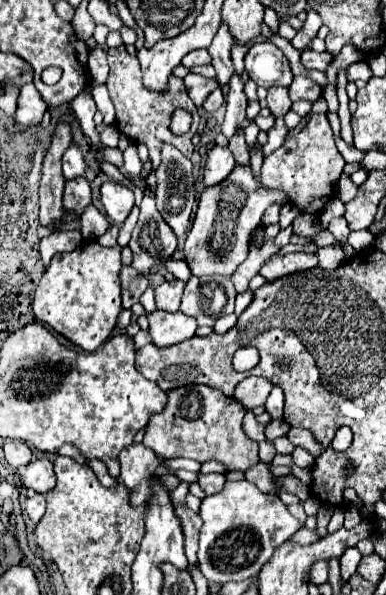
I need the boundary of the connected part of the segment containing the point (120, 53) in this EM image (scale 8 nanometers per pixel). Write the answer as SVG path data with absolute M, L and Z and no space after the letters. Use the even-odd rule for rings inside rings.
M123 45L115 47L115 49L109 49L107 57L109 57L109 69L111 71L109 71L109 77L107 77L105 85L107 85L111 101L115 105L115 119L117 119L115 125L117 125L117 131L123 133L123 135L129 135L129 139L133 143L143 143L149 149L149 161L151 161L153 171L161 163L161 145L163 143L173 143L185 157L191 157L193 149L195 149L193 143L191 143L191 137L197 133L199 113L197 113L197 107L193 105L193 101L189 99L189 95L185 91L183 79L171 75L169 77L168 90L165 93L153 93L141 81L141 69L139 69L137 57L129 55ZM177 107L183 107L183 109L187 109L193 115L193 125L191 125L189 133L181 135L181 137L173 137L171 131L169 131L171 113Z

